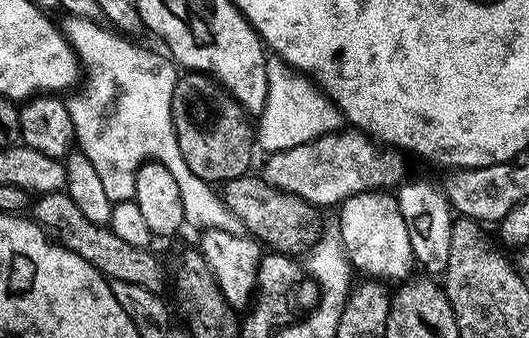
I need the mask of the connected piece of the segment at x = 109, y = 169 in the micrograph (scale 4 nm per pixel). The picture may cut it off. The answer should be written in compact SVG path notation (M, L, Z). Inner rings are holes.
M67 16L64 21L63 32L75 51L74 59L81 65L81 72L85 77L81 87L74 93L76 96L66 101L75 131L75 144L78 151L83 152L97 170L102 189L108 194L108 198L112 202L134 200L137 170L142 164L154 162L165 166L165 170L169 170L169 174L177 181L178 189L181 190L182 214L186 227L199 228L198 231L201 232L209 229L225 230L234 237L248 235L242 215L236 209L231 210L212 189L214 187L193 174L186 165L185 158L181 158L181 146L177 146L177 134L171 121L171 103L177 79L176 65L162 51L150 52L149 49L134 44L131 41L134 39L94 19L86 16Z

